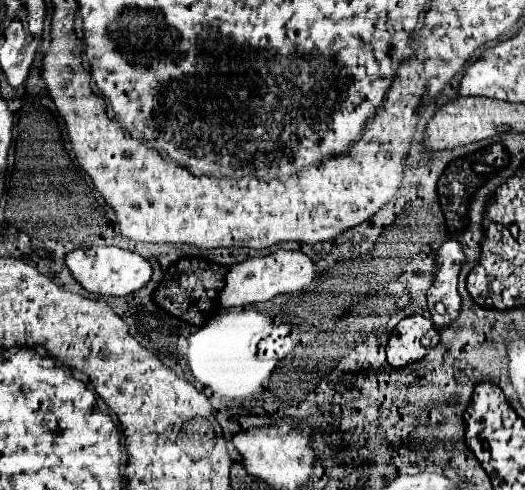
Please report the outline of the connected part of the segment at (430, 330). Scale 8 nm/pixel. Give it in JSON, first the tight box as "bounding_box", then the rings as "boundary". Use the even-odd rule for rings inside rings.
{"bounding_box":[386,314,440,368],"boundary":[[[420,314],[408,316],[390,334],[390,340],[386,346],[388,364],[394,368],[412,364],[424,358],[428,350],[438,344],[438,340],[440,340],[440,334],[434,328],[432,320]]]}

